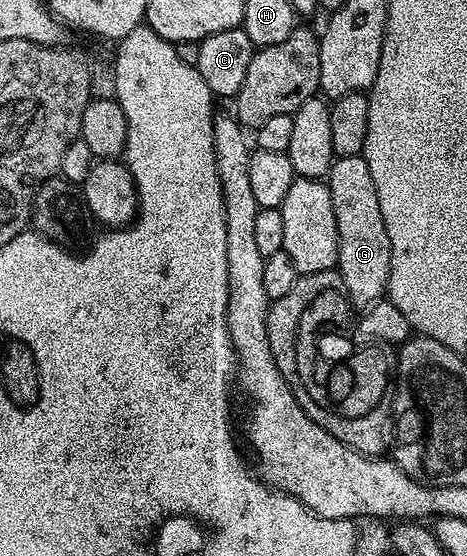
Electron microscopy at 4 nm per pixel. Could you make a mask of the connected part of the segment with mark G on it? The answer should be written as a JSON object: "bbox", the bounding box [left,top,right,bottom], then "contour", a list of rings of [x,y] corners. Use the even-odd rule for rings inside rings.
{"bbox":[328,155,390,311],"contour":[[[359,155],[337,158],[330,168],[328,184],[338,232],[336,271],[344,279],[351,306],[361,311],[374,301],[383,300],[390,284],[390,244],[388,231],[384,231],[384,215],[380,215],[380,199],[376,199],[376,183],[372,183],[368,163]]]}

